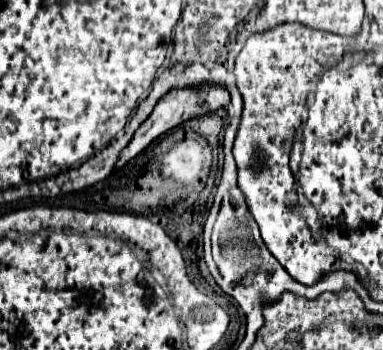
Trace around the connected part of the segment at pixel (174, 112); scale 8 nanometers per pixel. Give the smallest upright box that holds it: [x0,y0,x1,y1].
[114,87,230,169]

